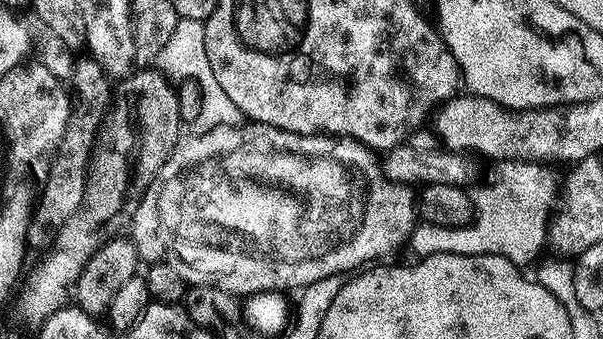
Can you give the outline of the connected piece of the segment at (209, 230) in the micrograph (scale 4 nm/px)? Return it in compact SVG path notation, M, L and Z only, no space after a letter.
M251 121L236 126L212 128L204 135L191 133L187 137L183 137L174 147L174 151L144 192L134 213L132 241L143 263L167 262L169 266L176 268L176 272L180 272L180 276L190 286L209 286L218 292L223 290L226 294L242 294L241 296L259 294L265 290L297 291L328 276L349 275L367 264L385 259L382 257L392 253L397 246L405 247L409 243L410 234L416 225L415 191L403 182L394 182L387 178L386 173L382 171L382 162L374 159L377 158L375 151L355 138L293 134L263 122Z

